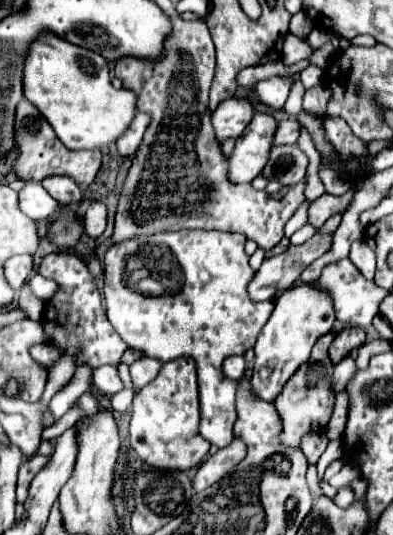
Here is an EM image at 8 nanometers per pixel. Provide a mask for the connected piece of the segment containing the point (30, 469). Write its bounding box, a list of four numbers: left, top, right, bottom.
[16,455,50,503]

